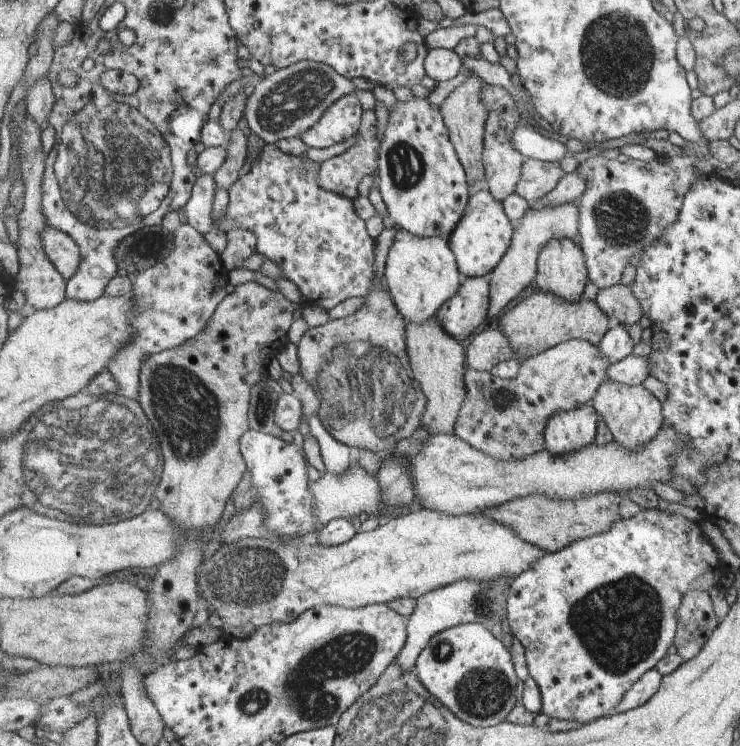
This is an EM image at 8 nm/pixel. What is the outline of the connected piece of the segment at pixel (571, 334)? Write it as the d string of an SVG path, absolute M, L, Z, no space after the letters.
M538 288L508 310L501 318L498 328L509 337L521 358L531 358L573 339L585 339L599 345L612 325L610 317L596 301L585 298L575 302L568 301Z

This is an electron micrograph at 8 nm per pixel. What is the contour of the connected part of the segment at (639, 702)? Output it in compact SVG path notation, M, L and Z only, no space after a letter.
M656 668L651 669L627 692L614 712L624 713L647 704L660 691L663 679L662 673Z

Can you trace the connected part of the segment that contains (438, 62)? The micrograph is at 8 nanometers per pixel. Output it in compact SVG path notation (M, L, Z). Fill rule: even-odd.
M434 48L429 50L424 67L426 74L436 80L451 80L461 72L462 58L454 49Z

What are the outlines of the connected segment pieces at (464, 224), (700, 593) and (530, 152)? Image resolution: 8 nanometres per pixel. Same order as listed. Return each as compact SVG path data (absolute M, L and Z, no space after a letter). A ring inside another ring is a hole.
M489 188L473 194L464 217L448 237L463 276L481 277L493 272L509 250L515 231L515 224L507 214L503 202L497 200Z
M691 589L686 592L678 610L677 652L688 661L696 657L719 619L713 613L707 591Z
M521 119L518 127L515 129L514 145L529 159L541 159L554 163L561 162L563 156L569 153L565 143L559 142L559 139L547 138L539 134L533 125L530 125L526 119Z

